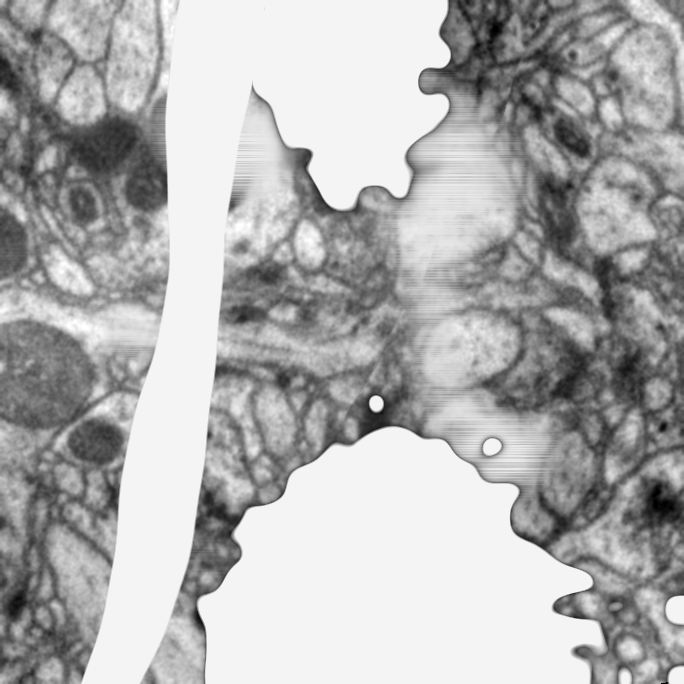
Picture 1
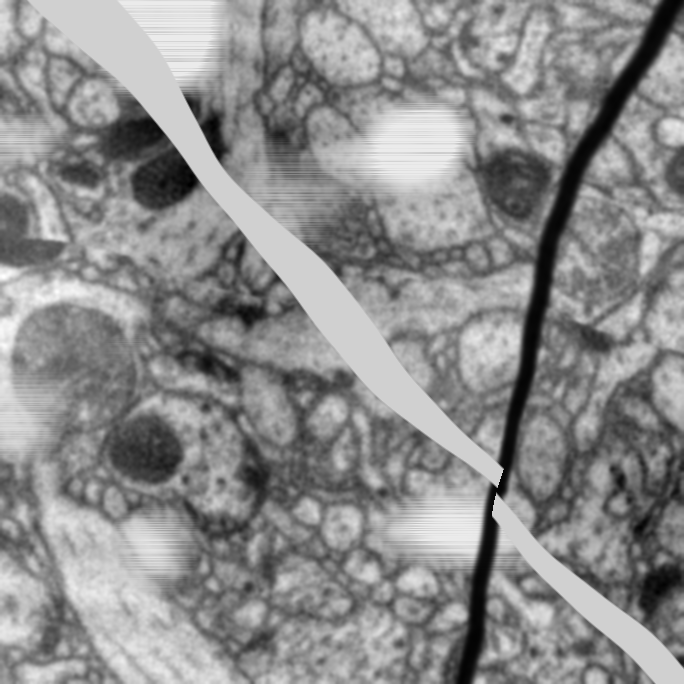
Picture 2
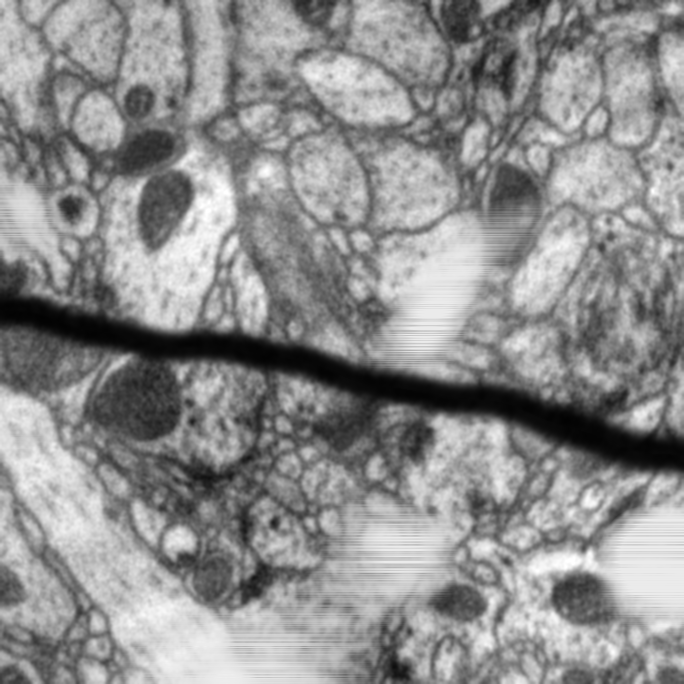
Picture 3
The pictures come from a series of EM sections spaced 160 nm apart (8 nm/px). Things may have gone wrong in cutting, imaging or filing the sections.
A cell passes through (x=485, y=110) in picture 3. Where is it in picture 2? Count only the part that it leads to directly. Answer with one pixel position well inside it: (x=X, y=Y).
(x=515, y=177)

